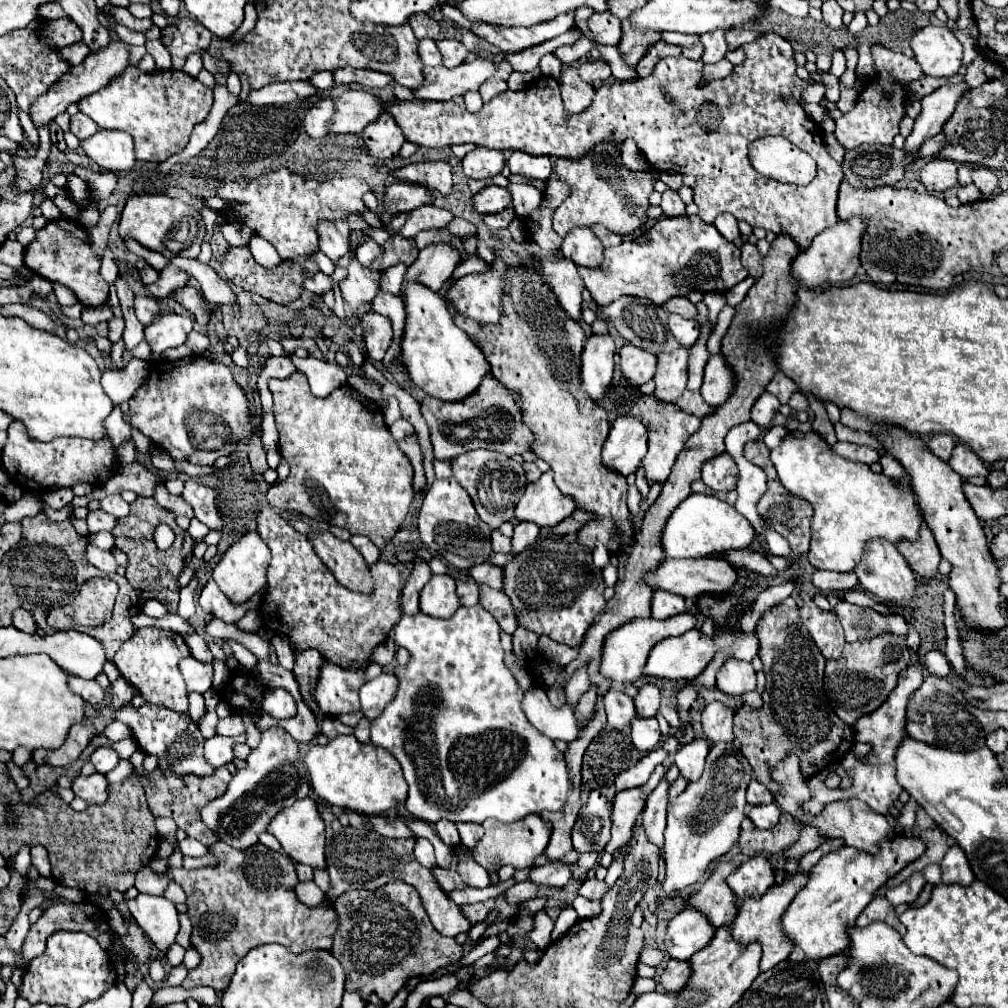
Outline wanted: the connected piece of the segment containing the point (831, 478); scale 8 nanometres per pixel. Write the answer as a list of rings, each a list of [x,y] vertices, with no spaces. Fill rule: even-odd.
[[[815,431],[787,433],[787,437],[771,451],[771,461],[779,473],[783,487],[807,499],[813,505],[815,515],[811,521],[811,549],[807,553],[807,559],[815,569],[829,569],[837,573],[853,571],[863,557],[863,549],[873,539],[885,539],[893,545],[897,545],[903,539],[907,541],[919,539],[919,531],[923,525],[923,511],[915,501],[911,485],[907,485],[903,479],[885,477],[883,473],[877,475],[869,469],[869,465],[839,457],[819,433]]]

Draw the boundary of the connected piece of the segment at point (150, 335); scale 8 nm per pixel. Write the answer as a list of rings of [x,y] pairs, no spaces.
[[[167,313],[157,317],[151,325],[145,327],[145,341],[153,353],[163,353],[169,347],[179,347],[185,343],[187,335],[193,329],[193,319],[187,315]]]

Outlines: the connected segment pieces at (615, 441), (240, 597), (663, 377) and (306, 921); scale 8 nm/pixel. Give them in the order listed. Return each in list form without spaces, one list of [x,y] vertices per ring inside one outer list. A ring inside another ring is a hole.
[[[619,417],[603,445],[603,465],[623,477],[635,473],[647,453],[647,429],[639,419]]]
[[[253,531],[243,535],[237,543],[229,547],[229,551],[223,555],[223,559],[213,567],[213,579],[219,585],[219,589],[229,597],[231,603],[245,603],[249,601],[257,591],[261,591],[267,583],[267,567],[269,567],[271,553],[263,539]]]
[[[679,347],[673,353],[663,353],[657,357],[657,373],[653,377],[655,381],[655,397],[663,403],[675,403],[685,387],[687,387],[687,359],[689,349]]]
[[[219,841],[211,847],[219,857],[217,867],[203,869],[169,869],[165,875],[153,873],[143,867],[135,877],[139,893],[162,896],[169,881],[175,881],[187,893],[189,919],[193,923],[191,945],[201,953],[201,965],[191,969],[183,981],[185,989],[207,985],[223,992],[229,985],[235,965],[253,947],[265,943],[279,943],[293,953],[325,949],[331,951],[333,933],[339,925],[333,907],[307,907],[295,895],[297,873],[293,861],[281,851],[253,845],[251,849],[237,851]]]

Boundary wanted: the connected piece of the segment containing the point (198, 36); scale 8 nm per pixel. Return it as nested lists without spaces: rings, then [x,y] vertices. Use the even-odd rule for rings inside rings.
[[[193,19],[169,21],[165,29],[161,29],[161,41],[171,53],[171,61],[175,69],[183,69],[187,55],[205,51],[211,43],[211,31],[207,31],[201,23]]]

